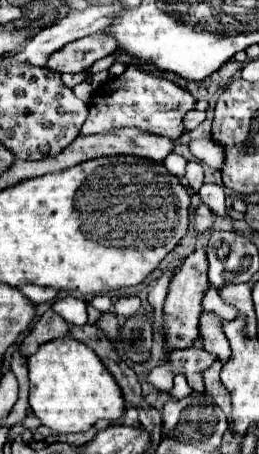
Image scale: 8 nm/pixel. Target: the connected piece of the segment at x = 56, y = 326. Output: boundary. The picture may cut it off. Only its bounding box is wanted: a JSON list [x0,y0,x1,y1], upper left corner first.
[20,309,68,355]

